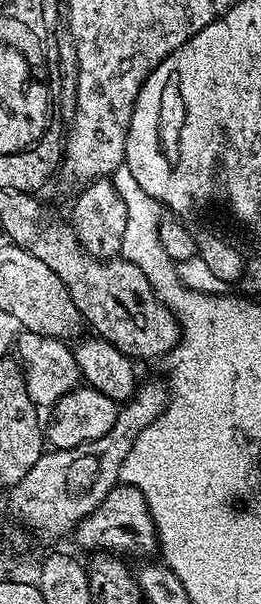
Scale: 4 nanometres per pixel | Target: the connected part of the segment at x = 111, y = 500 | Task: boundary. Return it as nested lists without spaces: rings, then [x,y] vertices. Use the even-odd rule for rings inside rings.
[[[119,482],[104,497],[98,509],[86,516],[71,533],[70,540],[80,551],[88,549],[116,553],[140,553],[145,547],[153,546],[155,529],[149,515],[145,496],[136,485]],[[124,552],[124,553],[123,553]]]

